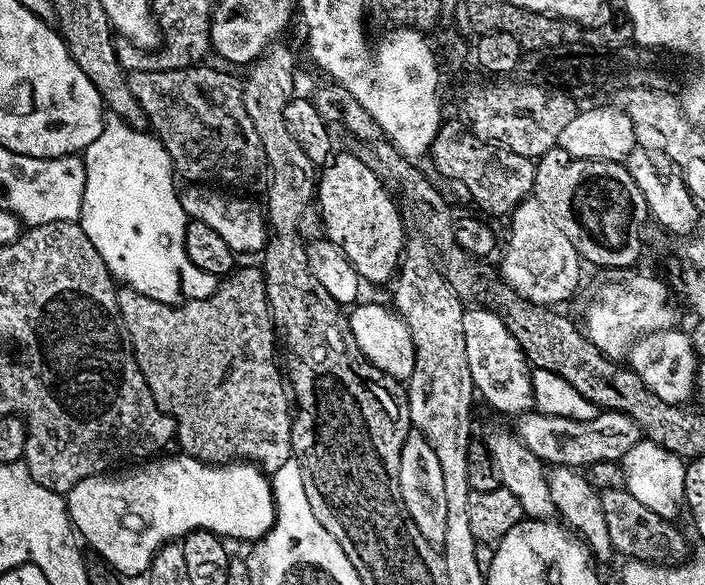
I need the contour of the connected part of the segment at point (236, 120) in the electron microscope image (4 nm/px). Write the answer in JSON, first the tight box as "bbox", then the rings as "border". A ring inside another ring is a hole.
{"bbox":[126,67,258,186],"border":[[[204,67],[133,72],[127,77],[126,83],[137,106],[140,107],[140,116],[148,119],[147,127],[168,151],[175,171],[179,175],[181,172],[186,178],[185,181],[203,182],[209,186],[248,184],[258,176],[258,148],[250,131],[252,123],[246,114],[241,81],[236,81],[228,72]]]}

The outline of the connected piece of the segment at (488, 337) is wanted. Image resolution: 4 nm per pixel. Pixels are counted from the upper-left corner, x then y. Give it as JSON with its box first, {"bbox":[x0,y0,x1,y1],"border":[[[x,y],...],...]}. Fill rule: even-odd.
{"bbox":[462,306,533,414],"border":[[[472,306],[462,318],[466,334],[466,358],[470,362],[472,387],[492,408],[515,414],[533,411],[532,372],[520,343],[510,334],[506,322],[487,306]]]}

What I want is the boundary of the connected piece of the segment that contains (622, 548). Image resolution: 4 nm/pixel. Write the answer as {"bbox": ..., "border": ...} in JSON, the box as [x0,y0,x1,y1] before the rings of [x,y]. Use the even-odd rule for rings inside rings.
{"bbox":[600,487,689,566],"border":[[[627,487],[601,491],[600,498],[607,529],[610,530],[610,542],[616,554],[622,554],[628,560],[644,560],[647,564],[669,566],[681,563],[689,555],[688,544],[683,534],[675,528],[677,525],[654,514],[654,510],[647,506],[642,506],[642,502],[638,502],[638,498],[634,498]]]}

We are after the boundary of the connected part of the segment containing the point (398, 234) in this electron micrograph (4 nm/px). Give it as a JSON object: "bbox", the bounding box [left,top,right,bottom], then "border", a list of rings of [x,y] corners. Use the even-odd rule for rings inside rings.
{"bbox":[318,155,404,284],"border":[[[333,155],[327,161],[328,173],[320,180],[318,211],[324,219],[327,239],[332,240],[346,254],[361,281],[384,284],[395,277],[402,259],[404,244],[399,217],[395,209],[376,189],[377,179],[360,165],[356,156]]]}

